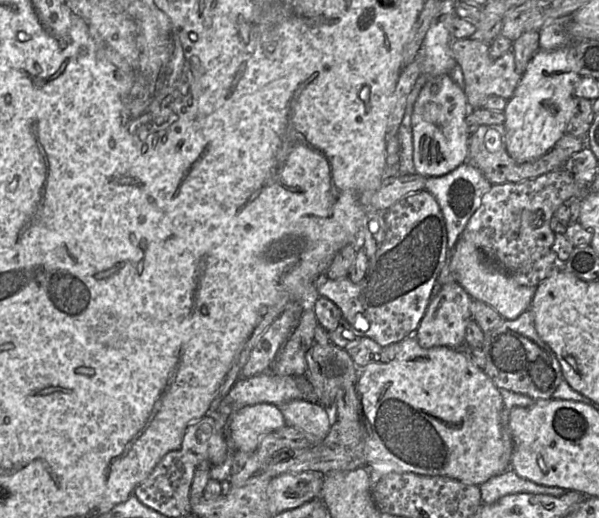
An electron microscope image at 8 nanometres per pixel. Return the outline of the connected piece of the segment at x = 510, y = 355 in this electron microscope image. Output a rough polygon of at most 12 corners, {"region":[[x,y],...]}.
{"region":[[530,308],[484,333],[498,389],[548,400],[563,380]]}

